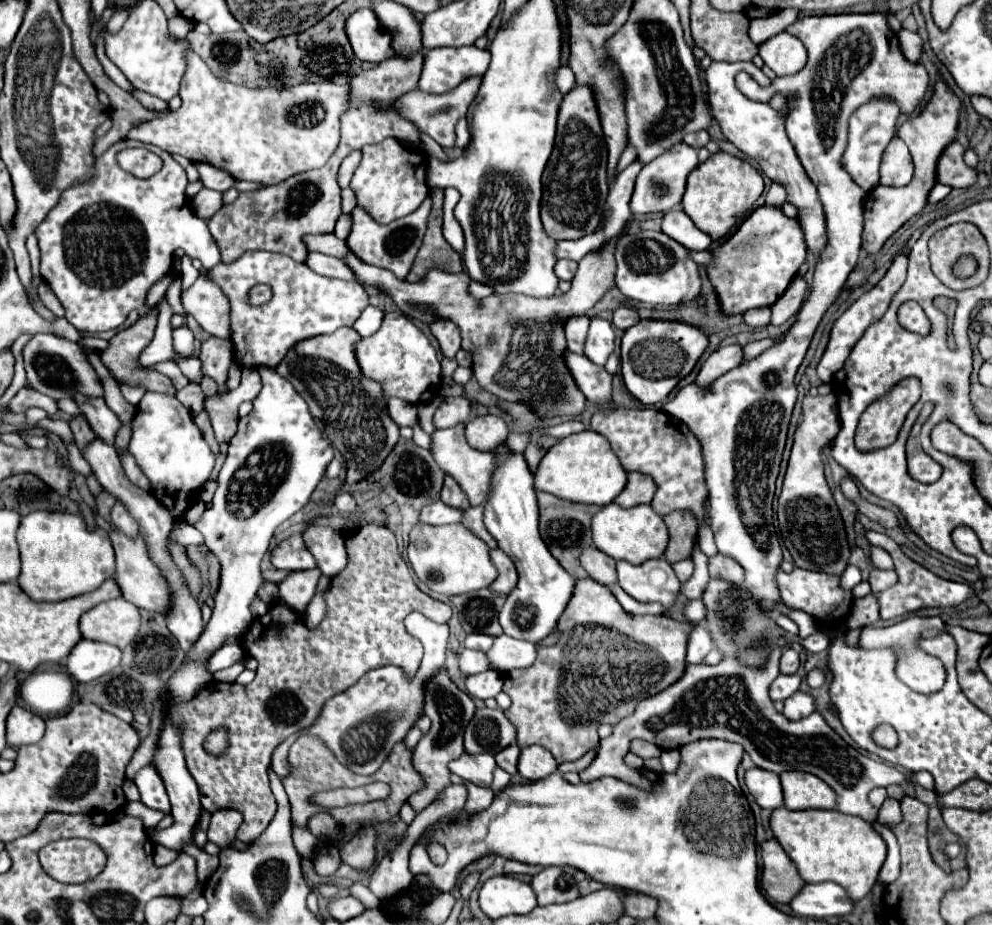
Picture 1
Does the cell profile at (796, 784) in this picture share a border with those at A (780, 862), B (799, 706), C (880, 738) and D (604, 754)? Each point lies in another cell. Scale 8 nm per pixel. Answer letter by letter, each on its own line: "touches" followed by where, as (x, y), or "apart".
A: apart
B: apart
C: apart
D: touches (818, 778)

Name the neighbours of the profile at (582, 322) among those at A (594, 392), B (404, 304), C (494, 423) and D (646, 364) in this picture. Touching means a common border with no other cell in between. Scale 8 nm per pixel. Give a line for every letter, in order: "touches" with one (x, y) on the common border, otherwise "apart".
A: touches (574, 351)
B: touches (563, 328)
C: apart
D: apart

